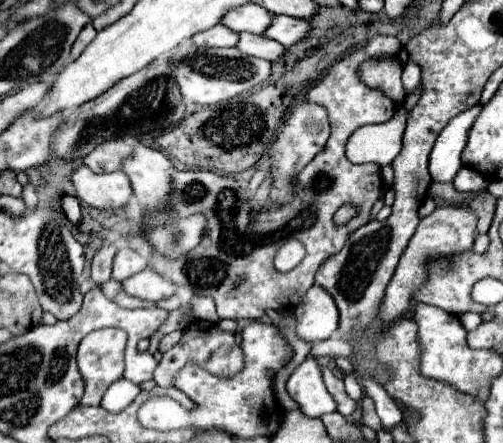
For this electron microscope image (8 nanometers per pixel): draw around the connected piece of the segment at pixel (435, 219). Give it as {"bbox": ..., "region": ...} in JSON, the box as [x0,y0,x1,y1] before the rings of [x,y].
{"bbox":[378,205,476,325],"region":[[[442,205],[436,207],[428,217],[420,219],[418,229],[414,233],[414,237],[410,239],[398,269],[386,289],[384,295],[384,303],[378,315],[378,325],[388,325],[390,321],[396,321],[398,317],[402,317],[410,303],[412,303],[412,291],[416,291],[422,283],[424,283],[424,263],[430,257],[438,257],[438,255],[450,255],[450,253],[464,253],[468,249],[472,249],[472,241],[476,235],[476,213],[470,207],[452,207],[452,205]]]}

